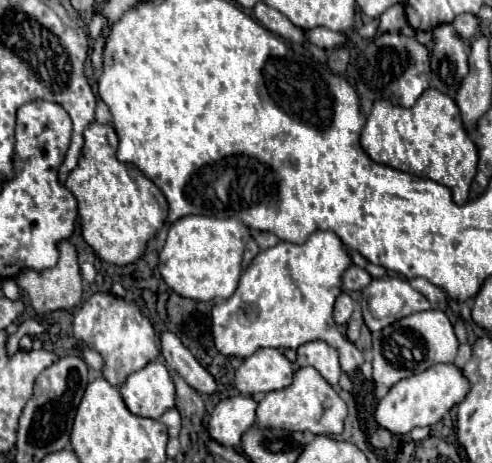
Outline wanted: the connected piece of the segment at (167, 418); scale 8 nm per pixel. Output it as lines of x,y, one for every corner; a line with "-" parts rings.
175,408
167,410
161,418
159,418
167,428
169,428
169,436
177,436
179,434
179,428
181,428
181,416

